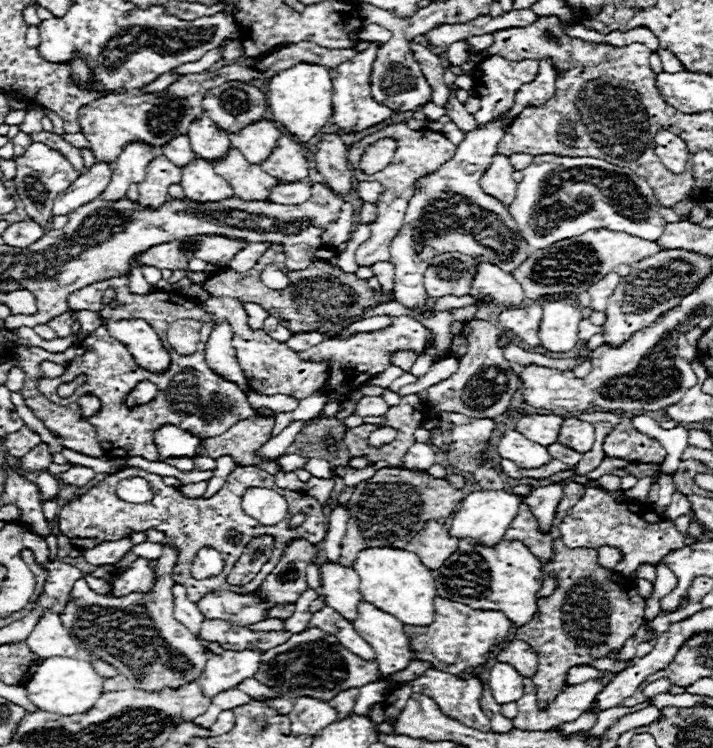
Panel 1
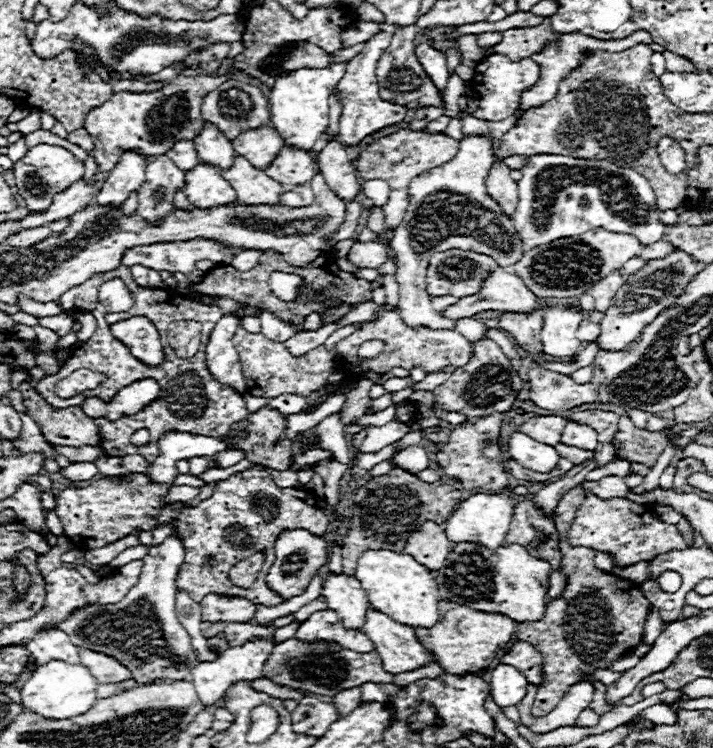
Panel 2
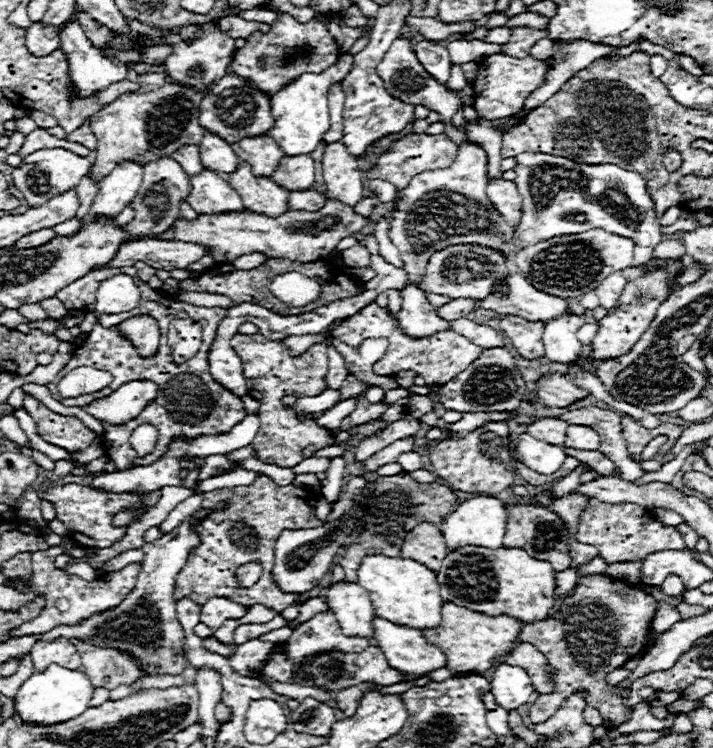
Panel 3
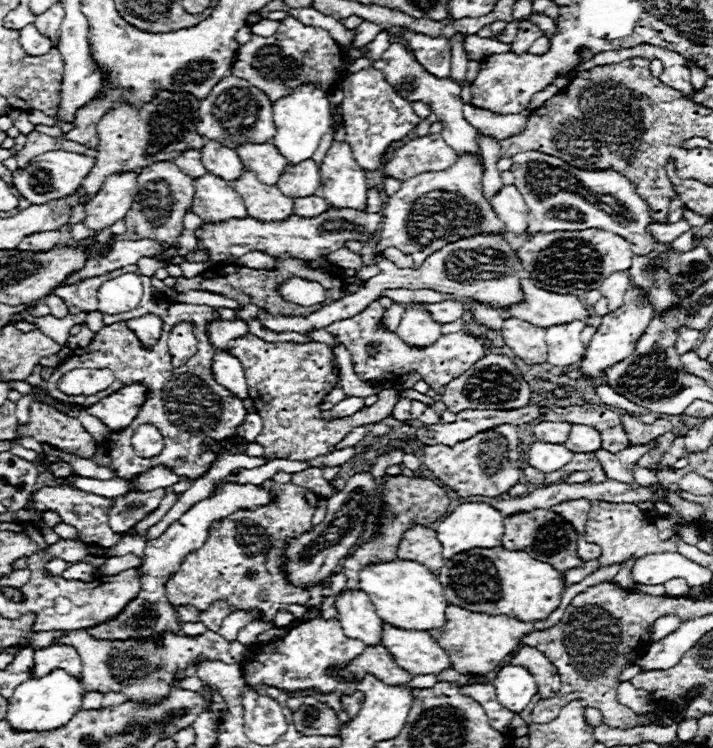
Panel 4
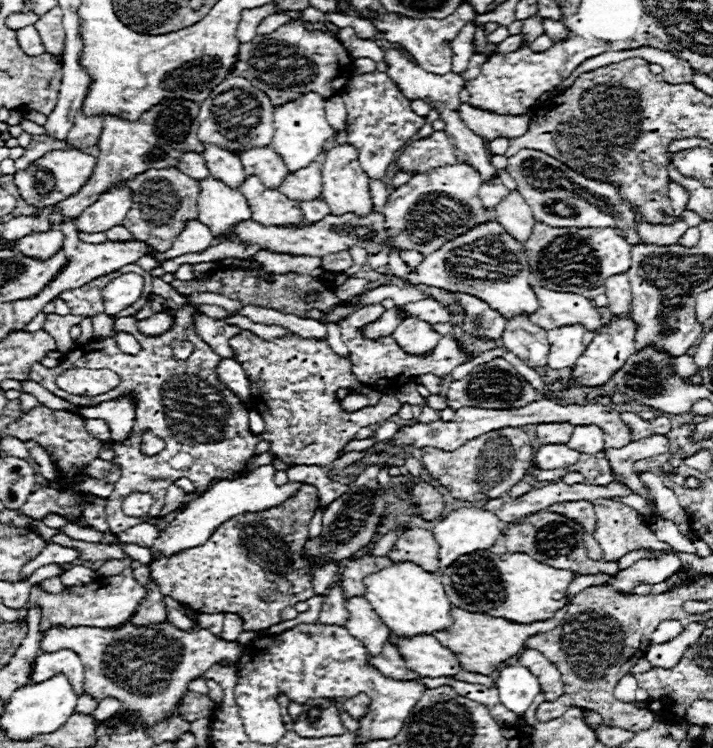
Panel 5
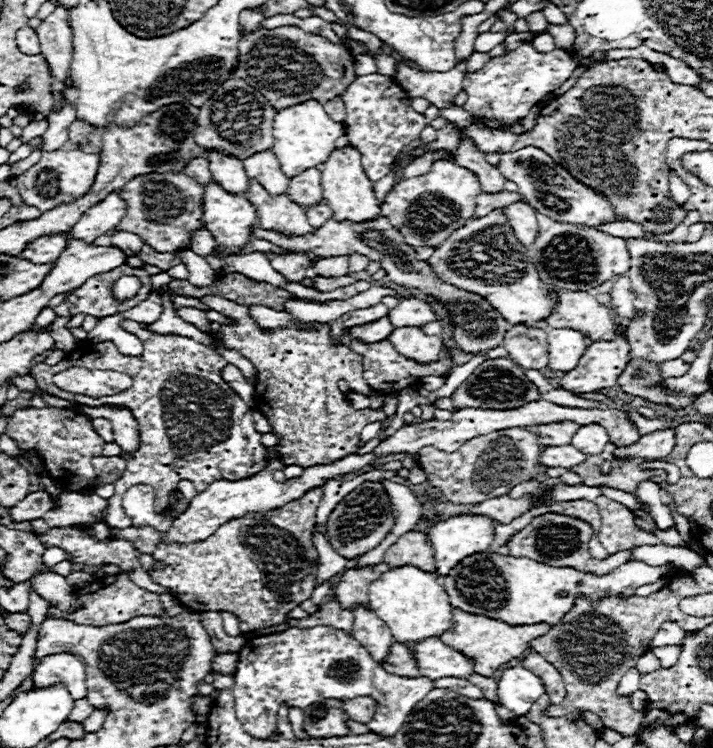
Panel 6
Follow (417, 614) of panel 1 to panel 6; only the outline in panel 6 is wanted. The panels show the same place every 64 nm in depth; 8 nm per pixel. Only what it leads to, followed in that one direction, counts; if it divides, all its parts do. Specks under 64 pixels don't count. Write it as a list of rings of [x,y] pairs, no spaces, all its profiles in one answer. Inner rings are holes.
[[[416,566],[392,568],[386,574],[382,574],[376,582],[372,582],[370,608],[390,628],[394,640],[402,644],[420,642],[422,638],[438,638],[454,624],[454,606],[450,606],[444,586],[432,572],[418,570]]]

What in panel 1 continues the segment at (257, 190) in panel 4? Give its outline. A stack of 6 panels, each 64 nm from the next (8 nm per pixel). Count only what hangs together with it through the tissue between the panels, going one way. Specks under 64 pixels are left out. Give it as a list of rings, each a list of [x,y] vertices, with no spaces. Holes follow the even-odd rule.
[[[236,148],[228,150],[226,160],[212,164],[214,170],[232,186],[234,194],[246,202],[266,202],[266,198],[270,198],[270,190],[278,186],[278,180],[274,176],[266,174],[258,164],[250,164]]]

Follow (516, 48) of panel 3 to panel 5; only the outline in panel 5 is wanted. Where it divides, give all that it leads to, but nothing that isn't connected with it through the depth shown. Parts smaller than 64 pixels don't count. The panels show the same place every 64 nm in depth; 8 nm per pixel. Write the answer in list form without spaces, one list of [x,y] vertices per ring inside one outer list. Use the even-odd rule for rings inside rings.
[[[530,16],[530,18],[526,18],[526,20],[524,20],[522,34],[526,36],[526,42],[524,42],[524,46],[528,46],[530,42],[534,42],[538,36],[544,34],[542,18],[540,18],[540,16]]]

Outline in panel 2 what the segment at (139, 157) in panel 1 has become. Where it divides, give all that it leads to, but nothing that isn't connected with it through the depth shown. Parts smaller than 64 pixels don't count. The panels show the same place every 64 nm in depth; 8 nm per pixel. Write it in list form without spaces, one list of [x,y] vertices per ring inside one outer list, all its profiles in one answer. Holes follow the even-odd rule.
[[[136,152],[122,154],[120,162],[110,170],[102,190],[96,196],[98,206],[120,206],[130,192],[136,192],[144,182],[148,158],[142,158]]]

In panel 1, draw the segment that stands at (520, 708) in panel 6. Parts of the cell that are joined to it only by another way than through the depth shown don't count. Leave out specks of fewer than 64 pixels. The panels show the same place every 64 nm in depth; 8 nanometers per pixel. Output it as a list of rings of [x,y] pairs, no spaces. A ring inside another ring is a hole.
[[[496,662],[490,670],[488,686],[498,704],[510,704],[524,694],[524,676],[506,662]]]

